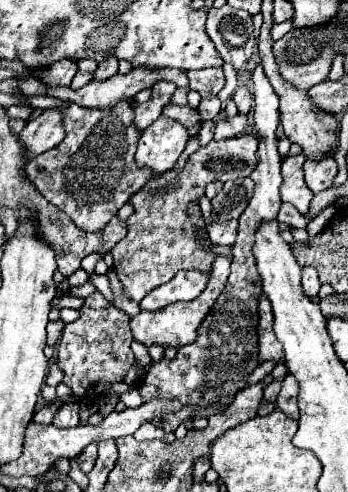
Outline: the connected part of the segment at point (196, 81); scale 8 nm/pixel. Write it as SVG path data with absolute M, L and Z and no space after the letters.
M220 67L188 71L188 81L190 81L190 89L198 91L202 99L210 99L216 97L224 87L224 71Z

